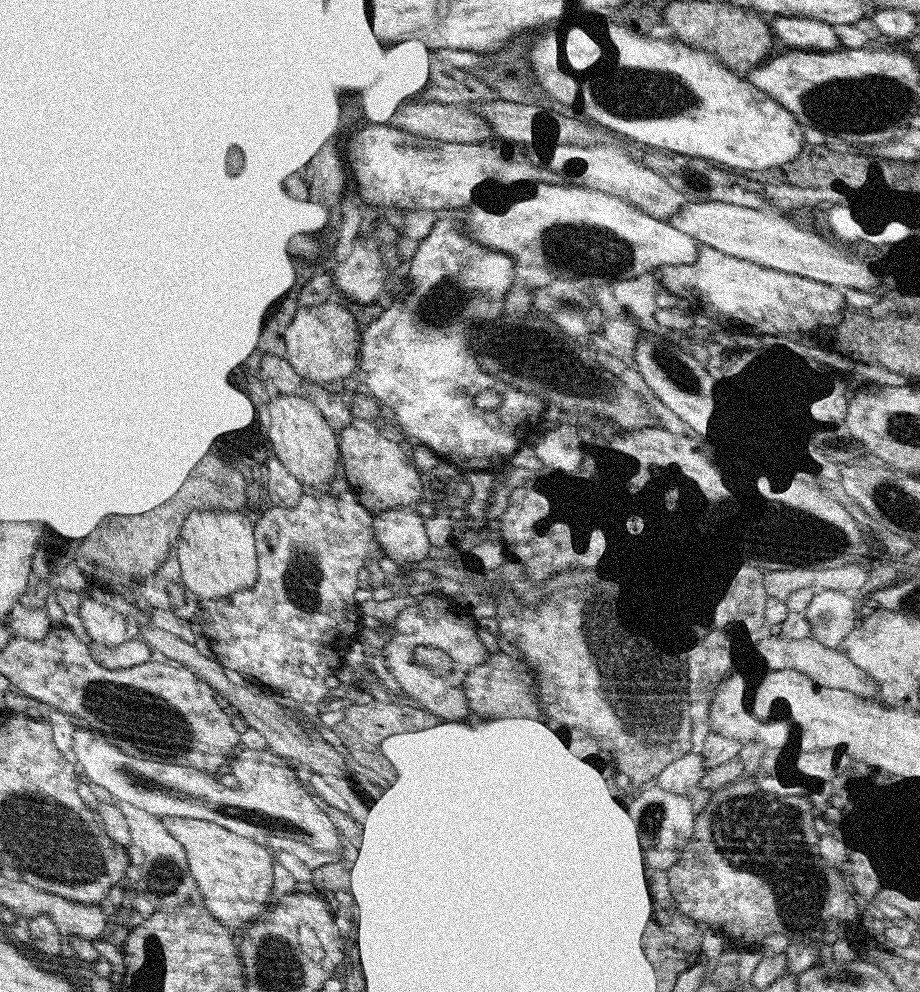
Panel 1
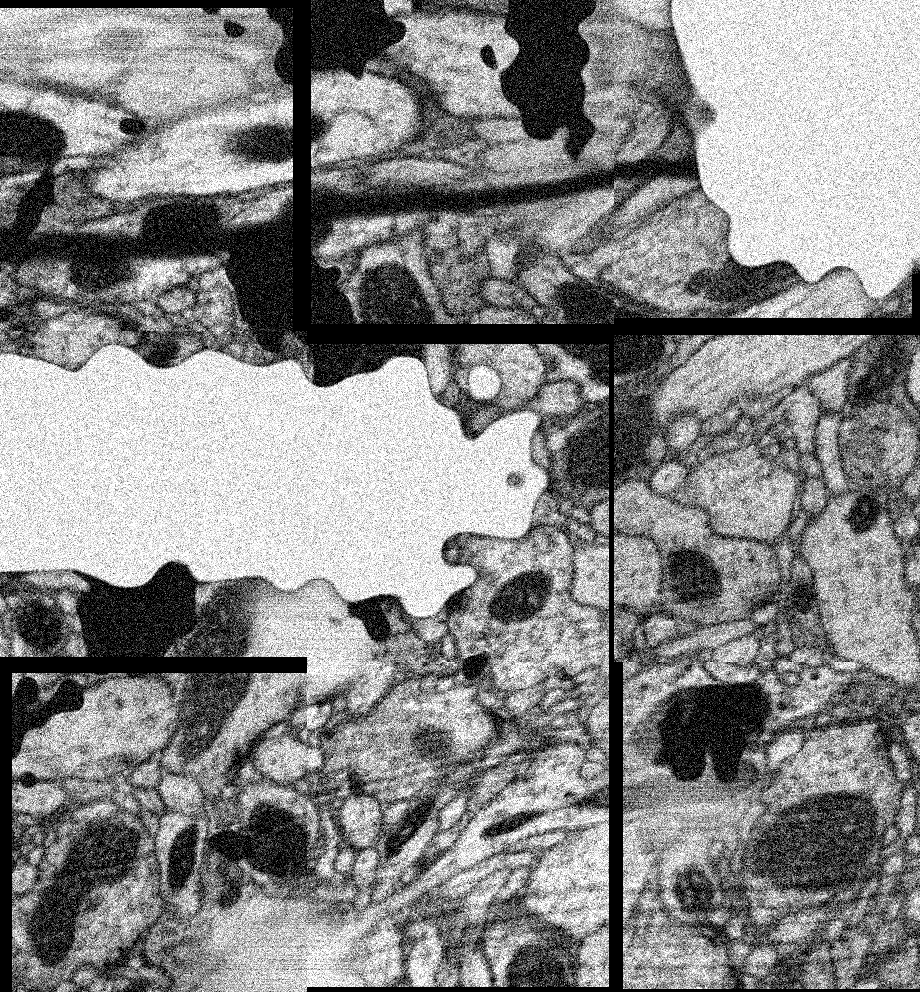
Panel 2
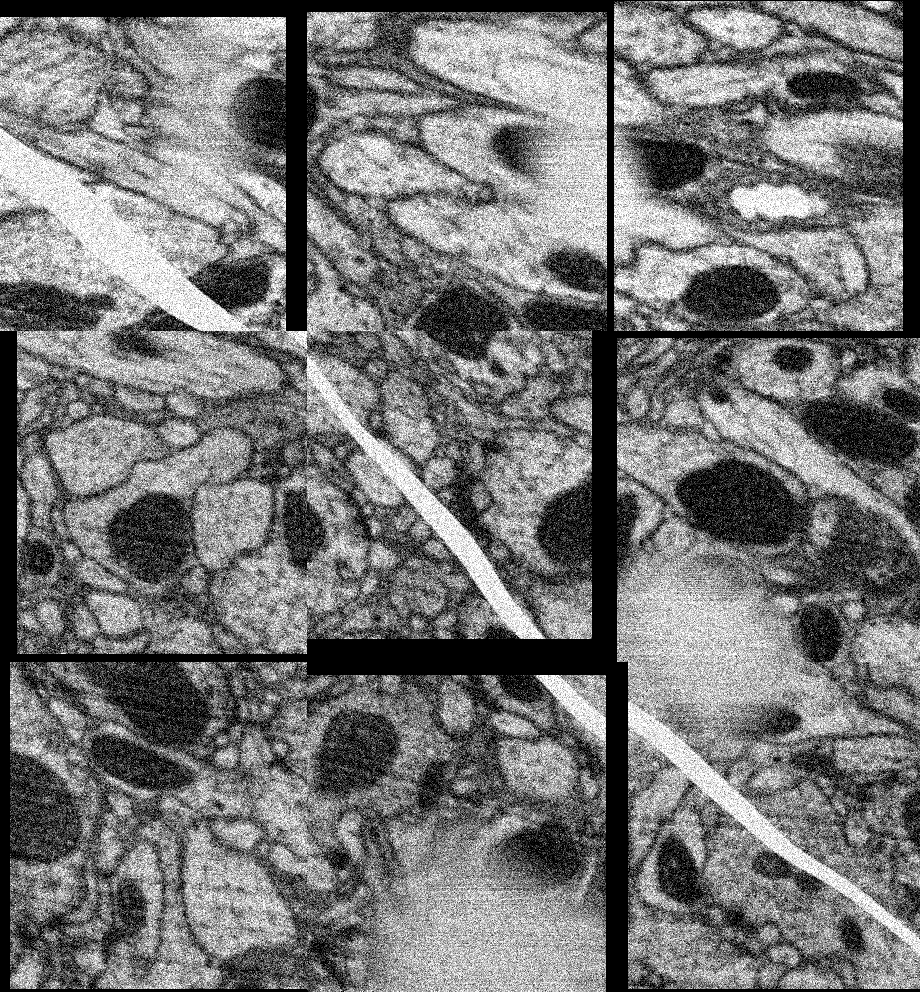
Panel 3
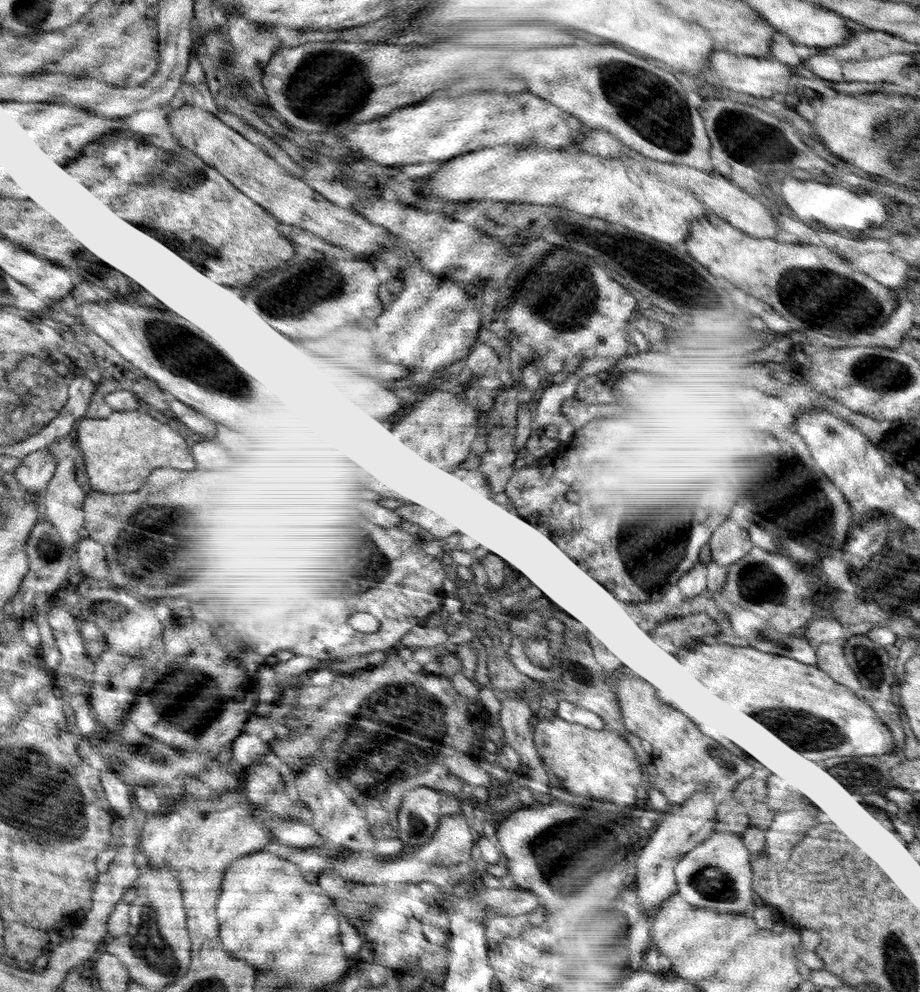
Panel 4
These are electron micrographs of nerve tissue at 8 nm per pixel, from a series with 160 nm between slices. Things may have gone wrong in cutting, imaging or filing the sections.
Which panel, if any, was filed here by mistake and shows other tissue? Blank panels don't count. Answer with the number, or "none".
none

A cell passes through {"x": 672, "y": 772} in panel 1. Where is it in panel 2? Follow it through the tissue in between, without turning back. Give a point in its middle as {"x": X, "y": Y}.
{"x": 180, "y": 795}

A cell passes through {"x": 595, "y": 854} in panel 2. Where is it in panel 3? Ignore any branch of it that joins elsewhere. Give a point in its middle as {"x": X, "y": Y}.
{"x": 235, "y": 912}

